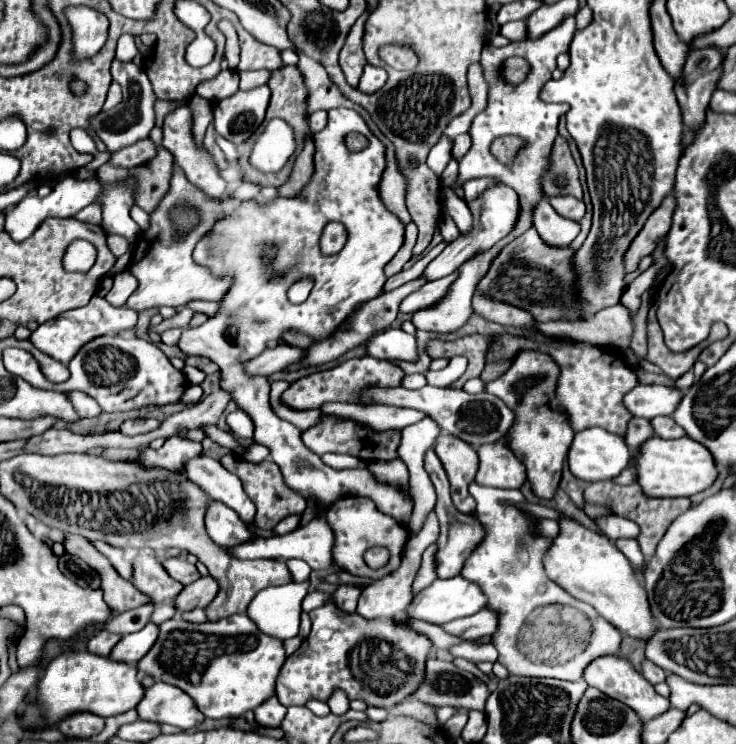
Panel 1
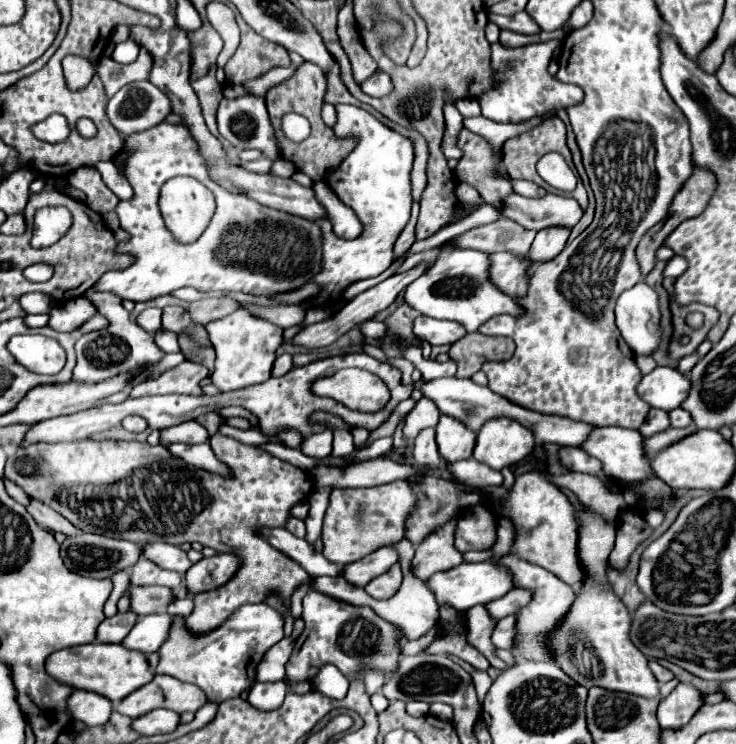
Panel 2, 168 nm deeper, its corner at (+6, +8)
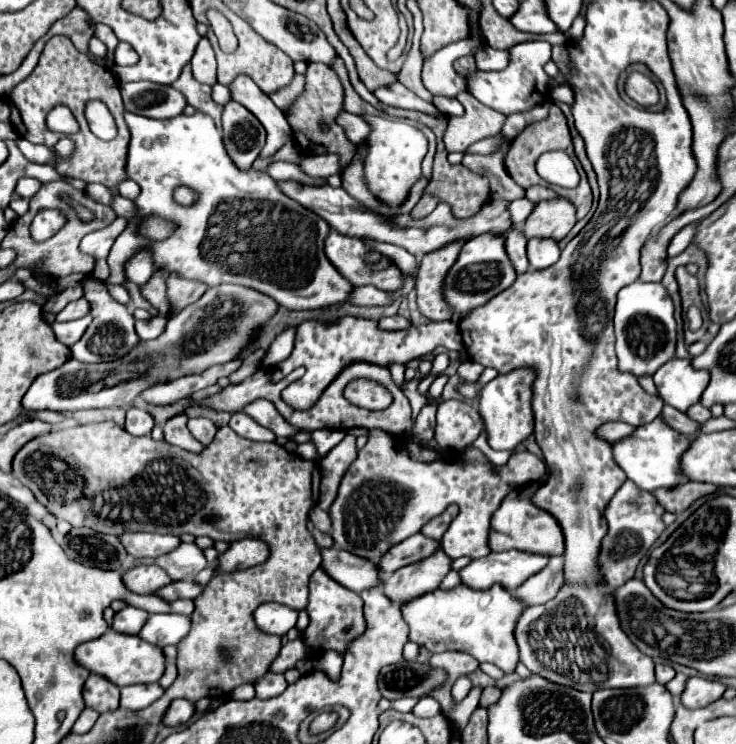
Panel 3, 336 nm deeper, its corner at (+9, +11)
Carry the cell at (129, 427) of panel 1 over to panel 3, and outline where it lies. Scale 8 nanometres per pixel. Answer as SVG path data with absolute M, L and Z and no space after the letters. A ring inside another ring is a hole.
M130 407L128 409L124 429L130 435L140 435L140 437L150 435L152 427L154 427L154 417L146 409L140 409L140 407Z

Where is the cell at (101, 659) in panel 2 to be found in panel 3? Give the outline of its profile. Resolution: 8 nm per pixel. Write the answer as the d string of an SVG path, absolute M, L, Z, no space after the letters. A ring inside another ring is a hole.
M108 629L96 641L82 643L76 649L76 661L84 665L88 671L108 677L118 687L134 685L134 683L156 683L164 675L164 669L166 669L166 657L158 645L152 645L136 635L116 633L114 629Z

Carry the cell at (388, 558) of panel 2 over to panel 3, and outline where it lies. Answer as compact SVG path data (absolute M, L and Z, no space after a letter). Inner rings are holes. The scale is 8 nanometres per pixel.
M416 533L408 537L408 541L402 541L400 545L394 545L382 559L380 559L380 569L384 573L394 573L396 569L404 565L412 565L422 561L424 557L430 557L440 549L440 541L430 539L422 533Z

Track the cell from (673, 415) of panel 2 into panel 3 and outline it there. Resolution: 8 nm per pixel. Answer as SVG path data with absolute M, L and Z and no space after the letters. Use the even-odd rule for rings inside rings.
M698 403L698 405L692 405L686 413L688 413L688 417L690 417L690 419L694 419L694 421L698 421L698 423L712 419L710 409L708 409L708 407L704 407L704 405L700 405L700 403Z

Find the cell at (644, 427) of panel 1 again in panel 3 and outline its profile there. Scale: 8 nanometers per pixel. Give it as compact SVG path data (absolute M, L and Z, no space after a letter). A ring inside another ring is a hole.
M664 405L662 419L664 419L672 429L678 429L678 431L684 433L684 435L696 435L696 431L700 429L700 423L696 423L694 419L690 419L686 413L682 413L682 411L678 411L678 409L672 409L670 405Z

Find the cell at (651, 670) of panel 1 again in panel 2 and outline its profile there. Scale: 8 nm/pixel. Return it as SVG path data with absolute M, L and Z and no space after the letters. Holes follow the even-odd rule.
M649 660L649 668L651 668L653 676L655 676L655 678L657 678L661 684L673 678L673 672L669 672L667 668L663 668L663 666L661 666L661 664L657 664L655 660Z

